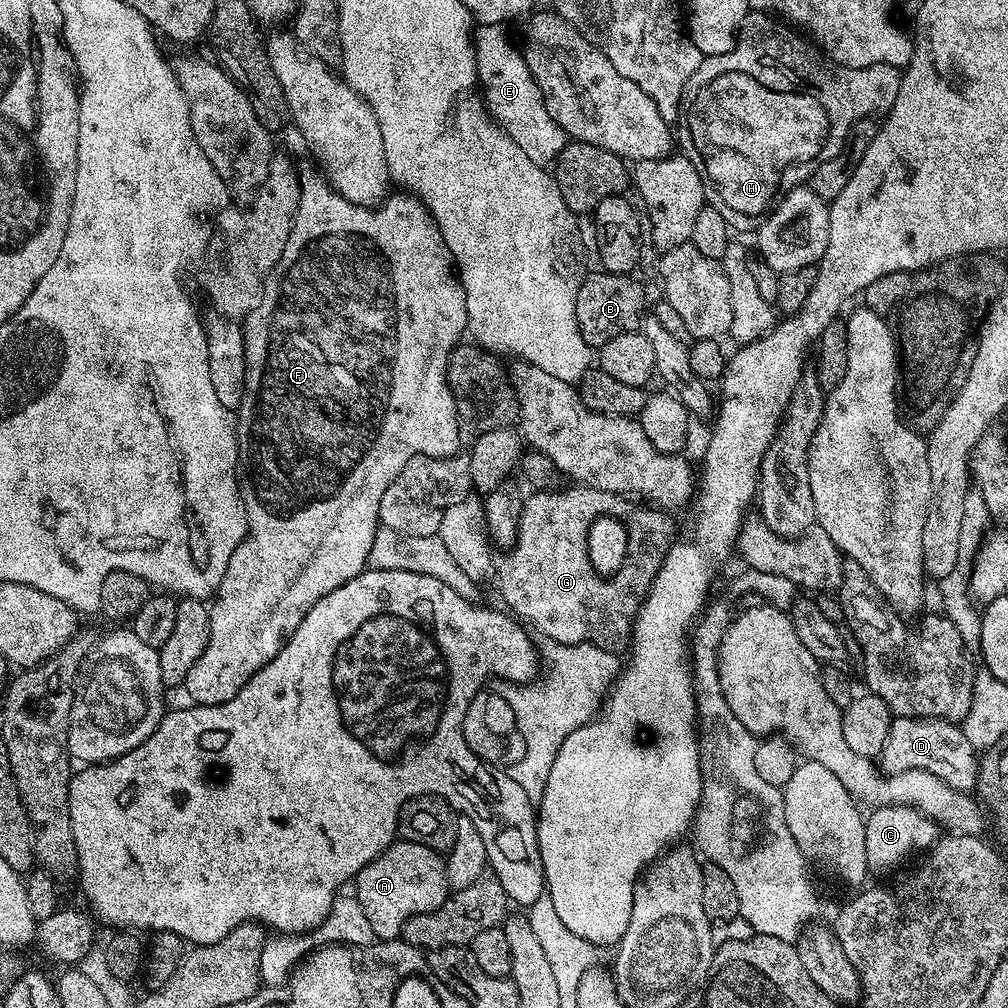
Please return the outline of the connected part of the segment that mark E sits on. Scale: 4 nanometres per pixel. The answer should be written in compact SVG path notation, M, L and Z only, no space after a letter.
M485 24L474 32L476 79L482 89L484 107L500 125L500 129L514 142L518 142L518 146L522 146L522 154L526 154L530 162L548 166L563 150L566 137L562 126L550 118L538 90L538 82L530 74L530 66L526 66L524 53L508 41L506 29L504 24Z

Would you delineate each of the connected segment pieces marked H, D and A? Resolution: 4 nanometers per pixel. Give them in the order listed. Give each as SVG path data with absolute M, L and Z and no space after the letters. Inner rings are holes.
M749 11L736 33L736 45L726 54L701 59L698 70L690 74L682 101L682 124L688 127L683 155L688 157L694 170L698 170L709 203L731 221L740 220L744 232L752 225L759 225L787 192L807 185L822 162L830 162L830 158L841 155L846 148L848 132L859 120L875 117L875 112L886 114L890 111L900 89L901 69L889 64L865 68L836 64L803 35L786 27L771 15ZM744 72L760 76L764 84L746 82Z
M897 716L890 726L886 746L878 764L885 773L924 770L949 784L954 790L971 793L976 786L978 752L966 738L963 727L946 720L915 720L912 716Z
M397 839L357 874L354 895L377 941L397 939L410 918L443 906L450 895L448 875L444 873L445 863L445 857L430 850L430 846L418 846L418 842Z

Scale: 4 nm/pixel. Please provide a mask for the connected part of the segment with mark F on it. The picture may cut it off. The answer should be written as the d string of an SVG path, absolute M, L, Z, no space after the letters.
M315 167L299 169L298 175L300 178L300 197L298 198L298 210L296 217L292 223L290 230L290 238L286 242L286 250L282 250L282 258L278 258L278 262L272 268L272 273L264 282L264 289L260 295L260 304L254 306L254 310L249 316L244 317L242 327L244 329L244 345L246 346L246 378L244 379L244 397L240 403L238 411L235 413L236 418L236 437L238 438L238 462L236 463L236 481L240 487L240 497L242 498L242 506L246 510L246 518L248 519L248 535L245 536L243 542L238 546L238 550L234 550L234 554L230 558L230 566L226 566L226 574L222 578L222 582L218 586L216 595L210 604L210 642L206 642L206 650L198 658L198 662L194 662L194 666L190 666L190 674L186 674L182 688L183 691L188 691L188 696L193 705L199 706L202 704L221 704L222 702L230 702L230 698L234 698L234 694L238 694L238 690L242 690L250 682L250 678L258 670L262 670L262 666L266 666L278 654L278 650L284 648L284 643L292 637L294 630L298 630L298 626L306 618L306 614L310 614L310 610L314 606L314 602L318 602L322 598L326 598L326 594L330 594L330 590L338 590L338 586L342 586L347 580L352 580L358 573L365 571L368 568L368 555L370 554L370 546L374 546L374 534L376 529L381 527L380 522L380 503L382 502L382 494L386 494L386 490L390 485L397 483L401 479L401 472L406 462L415 455L428 456L453 456L461 451L460 440L462 441L462 433L458 426L458 414L454 406L454 398L450 394L448 386L448 359L450 354L456 349L456 345L461 343L462 337L465 335L468 326L468 315L466 314L466 294L464 288L460 285L460 278L456 271L456 261L453 260L450 250L446 246L446 242L442 238L442 234L438 230L438 226L433 222L431 216L428 215L428 209L424 207L422 201L418 197L411 194L395 194L389 195L384 203L375 208L363 208L354 202L350 202L346 198L342 198L337 192L328 185L328 180Z

